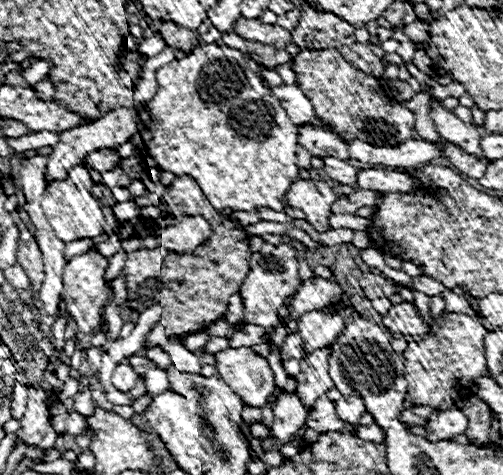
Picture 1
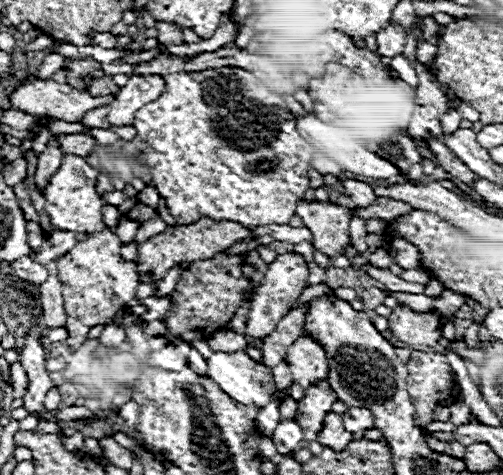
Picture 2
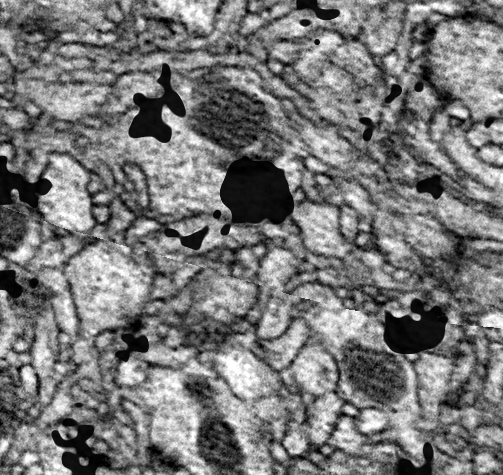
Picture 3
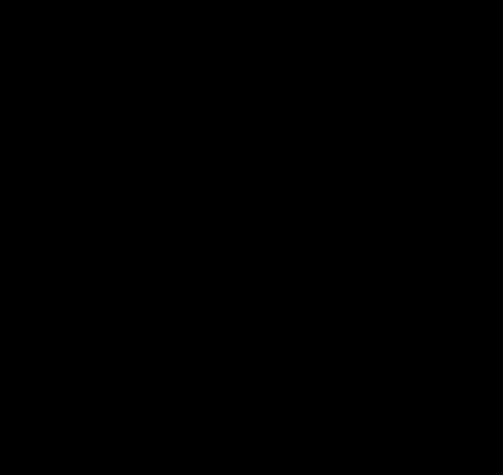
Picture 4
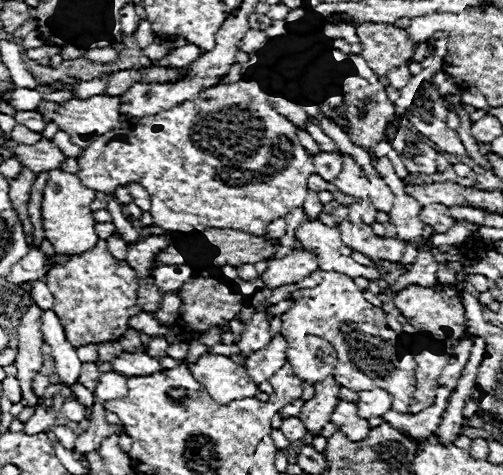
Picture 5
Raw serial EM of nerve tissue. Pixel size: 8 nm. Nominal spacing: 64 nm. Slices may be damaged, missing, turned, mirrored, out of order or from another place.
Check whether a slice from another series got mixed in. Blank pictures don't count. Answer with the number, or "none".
none

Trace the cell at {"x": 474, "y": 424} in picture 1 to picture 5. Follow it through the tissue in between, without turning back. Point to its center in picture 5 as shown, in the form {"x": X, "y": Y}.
{"x": 479, "y": 451}

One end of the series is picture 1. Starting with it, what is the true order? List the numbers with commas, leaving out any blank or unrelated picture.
1, 2, 3, 5

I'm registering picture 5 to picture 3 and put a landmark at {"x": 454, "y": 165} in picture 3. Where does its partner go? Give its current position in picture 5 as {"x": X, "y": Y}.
{"x": 471, "y": 153}

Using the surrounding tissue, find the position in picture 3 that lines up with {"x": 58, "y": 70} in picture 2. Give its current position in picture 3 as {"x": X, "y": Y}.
{"x": 48, "y": 68}

